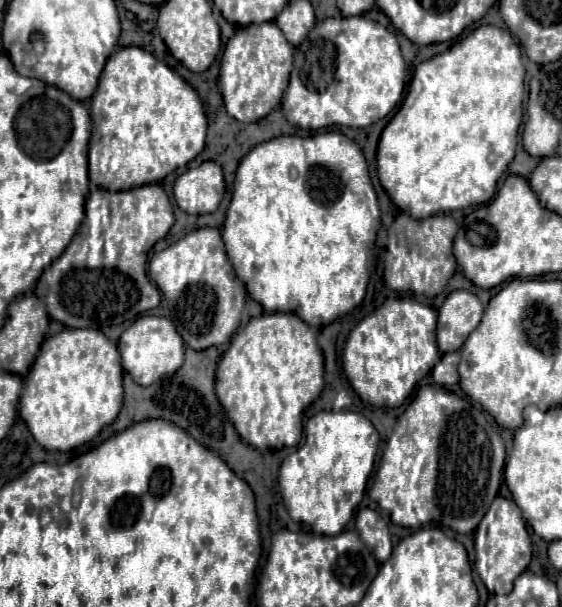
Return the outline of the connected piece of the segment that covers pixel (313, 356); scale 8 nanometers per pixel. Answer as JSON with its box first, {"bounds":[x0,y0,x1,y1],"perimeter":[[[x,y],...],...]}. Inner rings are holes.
{"bounds":[217,313,323,449],"perimeter":[[[265,313],[239,329],[217,365],[217,397],[241,439],[257,449],[295,447],[303,433],[301,415],[323,389],[323,353],[311,327],[295,313]]]}

